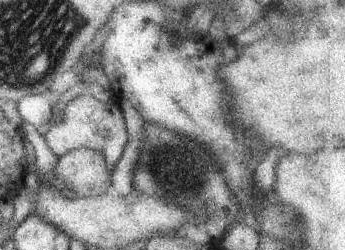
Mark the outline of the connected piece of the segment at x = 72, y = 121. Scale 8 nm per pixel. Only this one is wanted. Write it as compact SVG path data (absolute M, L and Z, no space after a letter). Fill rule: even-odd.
M89 94L70 100L61 123L51 124L44 137L50 150L58 157L74 149L89 148L103 152L112 172L129 139L125 116L117 100L110 98L107 102L100 101Z

